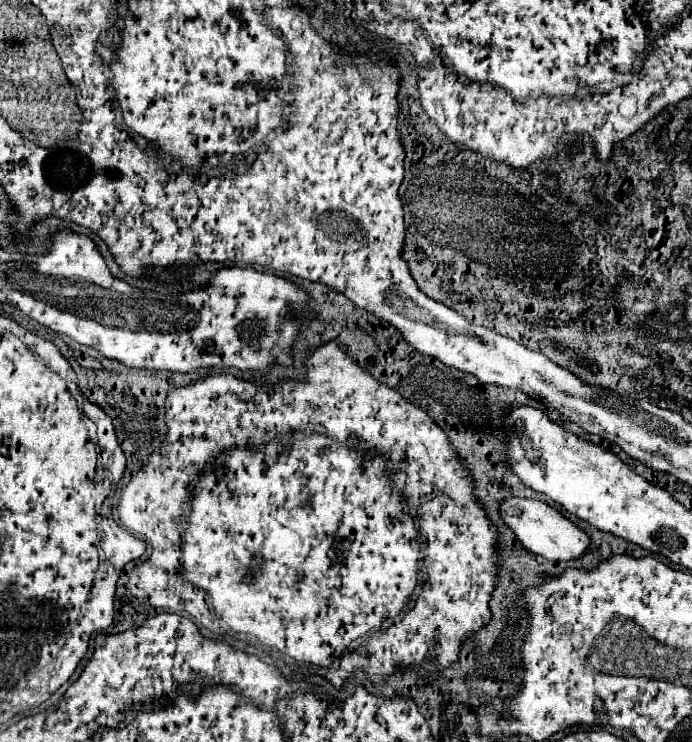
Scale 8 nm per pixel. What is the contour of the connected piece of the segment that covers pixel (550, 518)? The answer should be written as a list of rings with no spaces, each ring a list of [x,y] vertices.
[[[507,498],[501,502],[501,518],[517,534],[517,538],[523,542],[523,546],[529,552],[539,554],[539,556],[553,560],[553,562],[581,558],[591,546],[591,538],[583,528],[579,528],[575,522],[565,518],[559,510],[547,506],[541,500]]]

